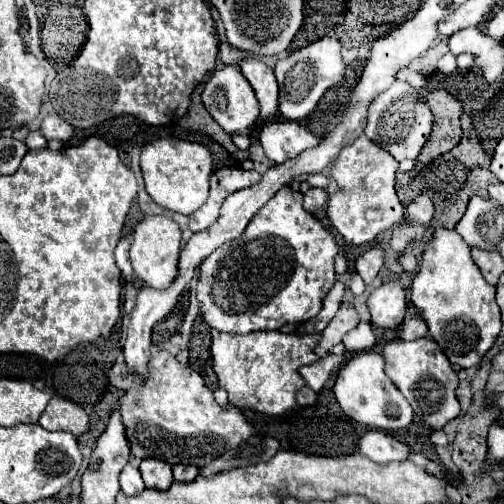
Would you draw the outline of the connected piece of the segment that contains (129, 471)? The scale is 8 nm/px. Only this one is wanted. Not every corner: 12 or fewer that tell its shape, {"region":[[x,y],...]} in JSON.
{"region":[[125,465],[119,485],[125,495],[139,495],[145,485],[135,465]]}

